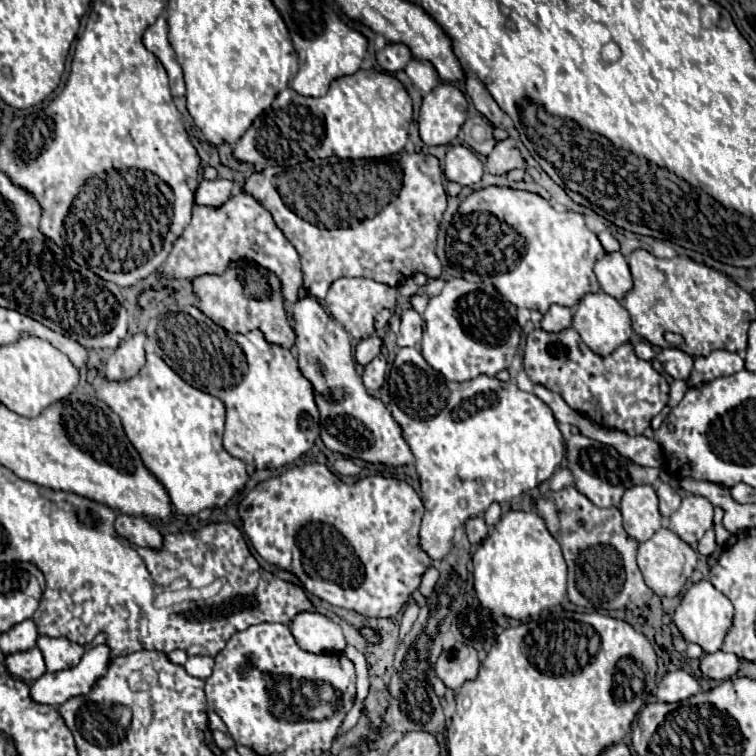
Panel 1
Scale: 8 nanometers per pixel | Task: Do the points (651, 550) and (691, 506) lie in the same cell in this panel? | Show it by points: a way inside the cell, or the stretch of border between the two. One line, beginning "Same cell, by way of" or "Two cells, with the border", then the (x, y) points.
Two cells, with the border (665, 526), (669, 530), (675, 532), (675, 534), (679, 536), (681, 540), (687, 542), (689, 546), (692, 546), (694, 549), (696, 549)

